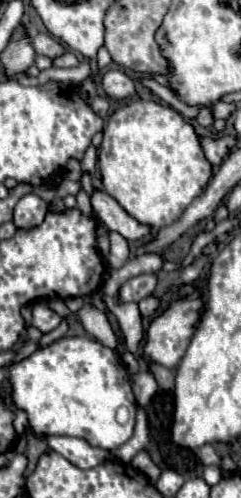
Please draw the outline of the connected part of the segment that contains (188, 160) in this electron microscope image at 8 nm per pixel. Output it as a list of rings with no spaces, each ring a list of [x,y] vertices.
[[[144,99],[130,101],[110,115],[104,127],[102,147],[98,151],[98,169],[104,191],[114,197],[134,219],[148,223],[154,227],[154,231],[174,223],[174,219],[178,219],[178,215],[192,203],[192,199],[202,193],[212,177],[212,165],[206,161],[200,137],[194,127],[172,107]]]

